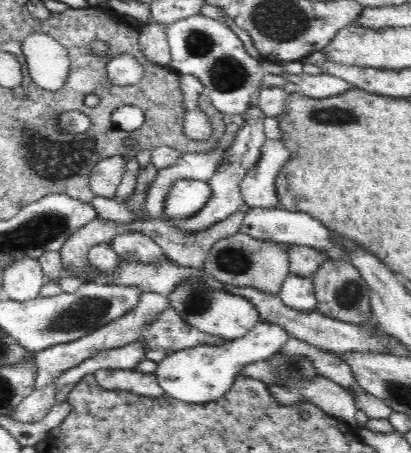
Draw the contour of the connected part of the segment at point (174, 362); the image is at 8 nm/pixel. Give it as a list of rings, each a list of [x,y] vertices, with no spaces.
[[[258,321],[243,337],[234,339],[224,346],[192,346],[178,350],[158,363],[158,384],[166,395],[187,403],[202,404],[217,401],[240,376],[240,370],[252,362],[268,361],[273,354],[292,338],[284,328],[274,323]]]

